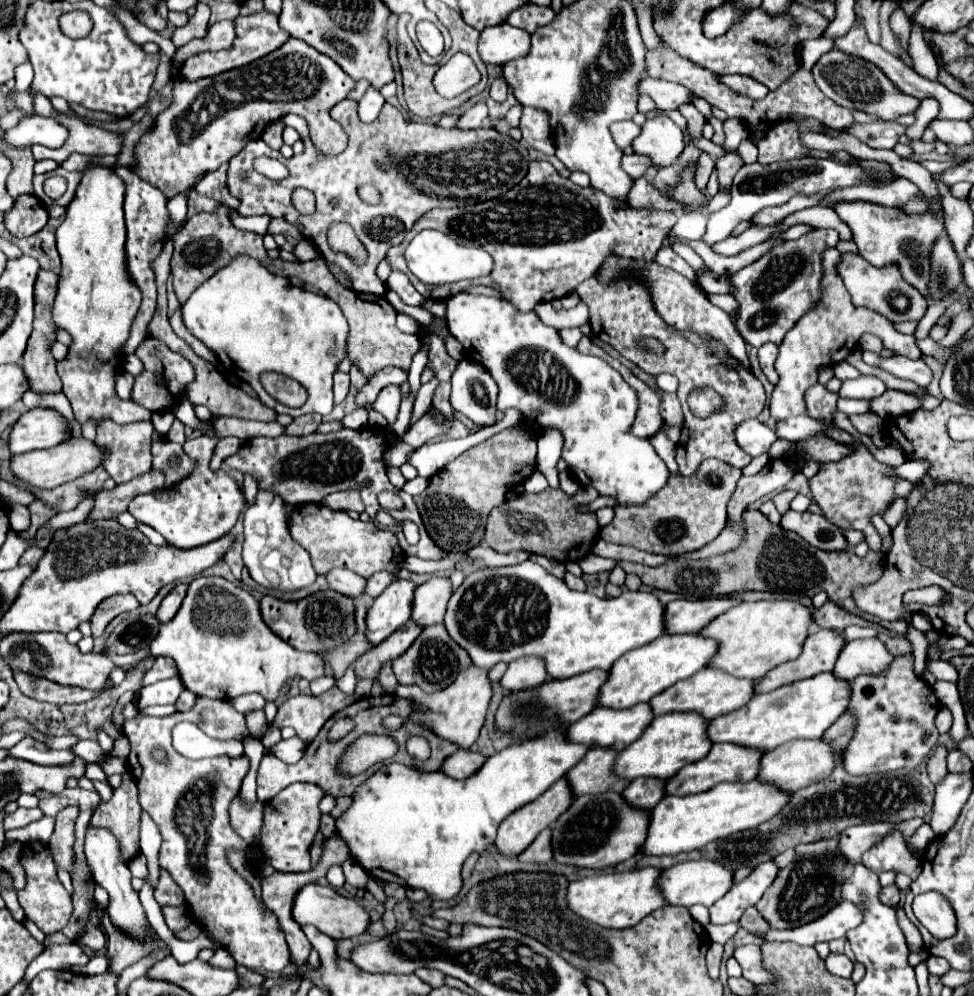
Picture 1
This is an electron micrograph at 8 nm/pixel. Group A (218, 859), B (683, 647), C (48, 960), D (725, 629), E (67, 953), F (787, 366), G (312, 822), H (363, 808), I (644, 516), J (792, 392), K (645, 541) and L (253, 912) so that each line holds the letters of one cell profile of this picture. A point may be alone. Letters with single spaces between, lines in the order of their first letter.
A L
B
C E
D
F J
G
H
I K

